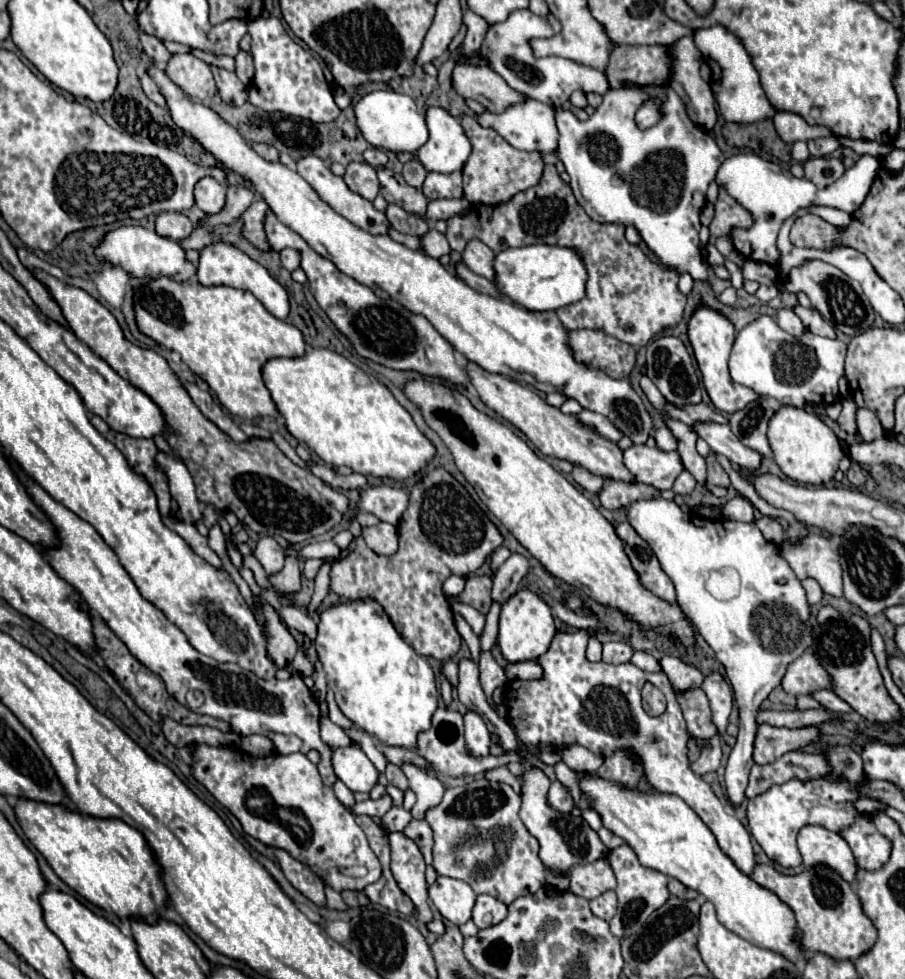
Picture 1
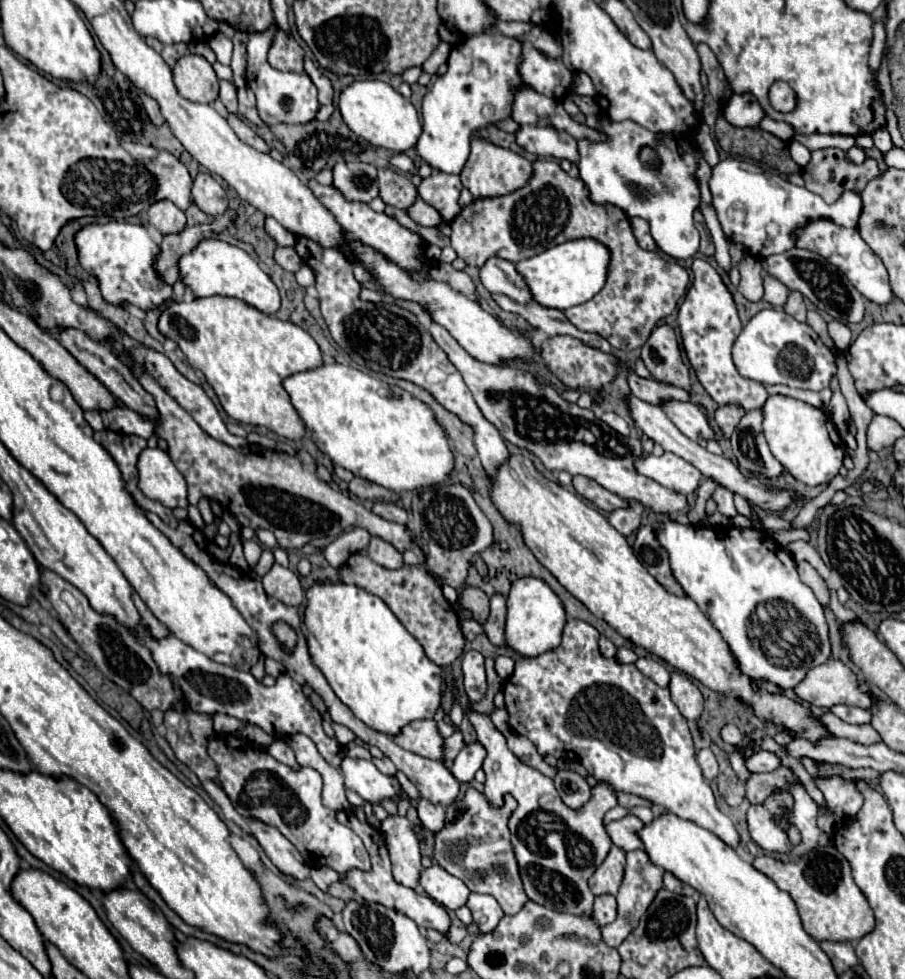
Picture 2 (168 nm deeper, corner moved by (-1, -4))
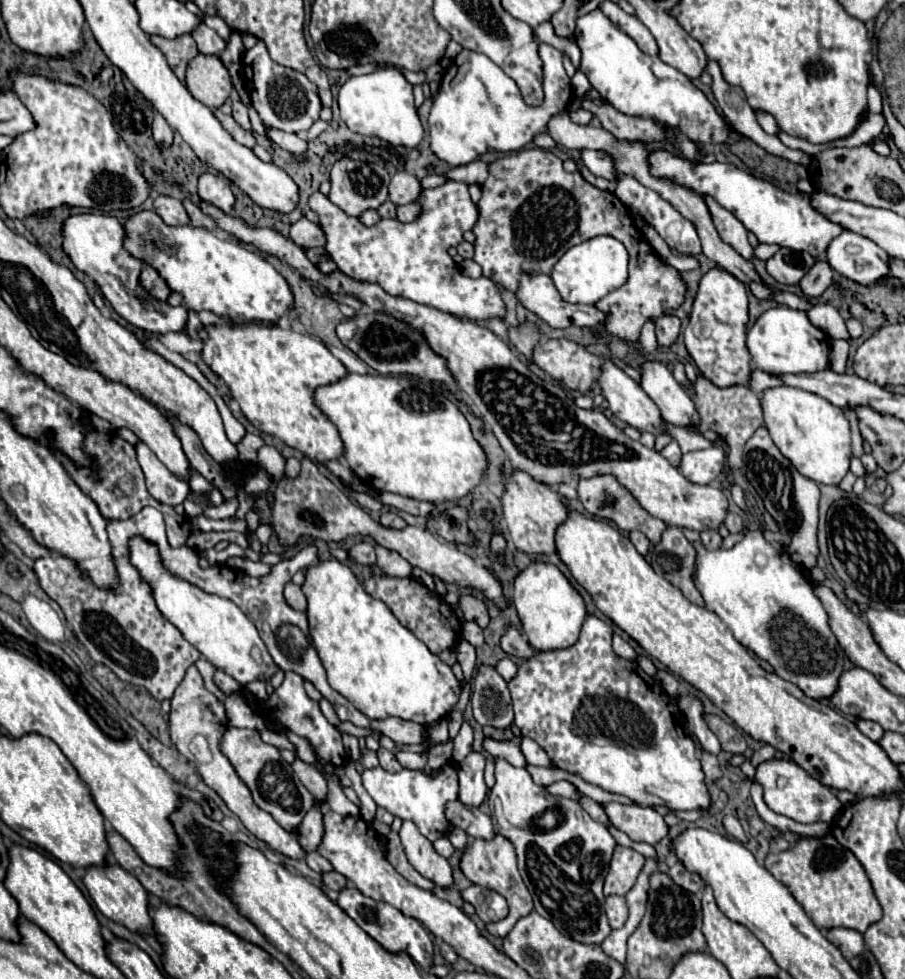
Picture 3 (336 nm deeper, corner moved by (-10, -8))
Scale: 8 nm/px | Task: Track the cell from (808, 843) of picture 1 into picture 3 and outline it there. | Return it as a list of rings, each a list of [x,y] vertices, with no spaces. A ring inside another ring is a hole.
[[[772,758],[762,762],[756,768],[754,774],[754,782],[758,782],[764,788],[764,802],[768,804],[768,808],[776,814],[788,816],[796,822],[826,822],[831,825],[840,818],[842,812],[842,802],[834,796],[834,792],[826,786],[822,786],[818,780],[810,778],[798,764],[784,760],[784,758]]]

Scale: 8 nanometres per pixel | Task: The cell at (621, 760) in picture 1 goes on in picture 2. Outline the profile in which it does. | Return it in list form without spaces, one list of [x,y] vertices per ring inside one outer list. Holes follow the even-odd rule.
[[[467,710],[467,718],[477,732],[477,740],[487,750],[487,758],[483,762],[483,770],[487,774],[483,794],[491,800],[493,806],[503,804],[503,794],[511,794],[519,802],[509,820],[509,830],[513,834],[511,842],[527,896],[533,902],[557,912],[591,914],[595,896],[587,888],[587,880],[609,854],[611,840],[605,834],[601,820],[609,808],[617,806],[617,790],[611,784],[597,782],[597,786],[591,788],[591,800],[579,810],[569,810],[561,802],[553,780],[539,770],[523,764],[509,750],[507,738],[495,728],[487,714]]]

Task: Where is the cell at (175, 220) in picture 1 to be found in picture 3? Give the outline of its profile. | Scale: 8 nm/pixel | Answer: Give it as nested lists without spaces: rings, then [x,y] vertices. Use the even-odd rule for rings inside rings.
[[[158,196],[154,200],[154,208],[168,226],[186,226],[188,224],[188,214],[186,214],[182,202],[176,198]]]

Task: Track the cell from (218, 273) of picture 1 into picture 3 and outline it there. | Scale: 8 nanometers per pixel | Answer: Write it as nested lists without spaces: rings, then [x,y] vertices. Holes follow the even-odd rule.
[[[140,210],[124,222],[124,248],[130,256],[150,264],[168,284],[170,292],[178,292],[184,298],[184,306],[188,310],[200,312],[208,310],[222,318],[244,318],[254,322],[276,322],[294,306],[294,294],[280,272],[276,272],[262,256],[246,250],[244,246],[230,242],[228,238],[218,238],[206,228],[194,226],[168,226],[154,210]]]

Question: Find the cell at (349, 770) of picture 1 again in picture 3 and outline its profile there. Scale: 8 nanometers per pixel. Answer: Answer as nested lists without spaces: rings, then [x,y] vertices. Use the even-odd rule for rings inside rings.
[[[448,762],[442,768],[430,772],[402,768],[396,774],[390,774],[378,766],[372,770],[364,770],[362,782],[366,792],[378,806],[386,808],[390,814],[402,820],[412,820],[430,842],[446,836],[446,830],[450,828],[450,822],[446,820],[446,804],[458,800],[458,772],[454,764]]]

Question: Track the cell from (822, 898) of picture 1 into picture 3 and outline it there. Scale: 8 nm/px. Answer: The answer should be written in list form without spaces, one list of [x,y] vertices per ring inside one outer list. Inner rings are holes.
[[[804,836],[784,852],[770,852],[766,856],[766,870],[790,890],[820,930],[844,926],[864,932],[870,924],[882,918],[882,908],[860,860],[832,836]]]

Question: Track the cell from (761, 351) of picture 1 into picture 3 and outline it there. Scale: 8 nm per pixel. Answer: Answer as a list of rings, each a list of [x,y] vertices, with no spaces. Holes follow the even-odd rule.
[[[776,306],[766,310],[748,330],[746,346],[752,354],[756,368],[772,376],[816,372],[828,368],[828,336],[808,320],[806,312],[792,310],[788,306]]]

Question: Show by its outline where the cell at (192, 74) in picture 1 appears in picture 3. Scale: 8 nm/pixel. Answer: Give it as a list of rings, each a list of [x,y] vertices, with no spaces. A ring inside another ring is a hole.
[[[198,54],[190,60],[186,70],[186,86],[188,92],[208,108],[220,108],[232,92],[230,74],[222,60],[206,54]]]

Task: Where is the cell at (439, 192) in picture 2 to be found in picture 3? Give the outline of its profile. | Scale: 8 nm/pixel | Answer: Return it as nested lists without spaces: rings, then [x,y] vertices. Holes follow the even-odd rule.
[[[446,182],[438,188],[424,189],[417,202],[422,211],[418,220],[402,224],[398,220],[380,220],[366,228],[358,218],[346,216],[334,206],[328,196],[314,192],[308,206],[318,214],[320,226],[326,234],[326,250],[338,268],[362,282],[380,284],[388,294],[402,296],[418,304],[434,306],[442,312],[450,312],[468,320],[504,318],[506,304],[498,286],[490,278],[468,278],[454,264],[448,254],[450,246],[460,244],[466,230],[472,230],[478,220],[478,206],[470,200],[468,186],[464,182]]]

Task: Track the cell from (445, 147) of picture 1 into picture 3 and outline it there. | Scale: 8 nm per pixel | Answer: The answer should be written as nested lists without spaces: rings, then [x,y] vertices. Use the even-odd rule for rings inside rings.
[[[544,44],[544,94],[546,94],[544,106],[528,106],[522,100],[522,94],[520,94],[516,82],[510,76],[506,76],[502,72],[502,68],[498,68],[488,56],[472,52],[472,50],[462,50],[454,58],[454,66],[452,66],[450,74],[444,76],[440,92],[434,96],[434,104],[432,104],[432,110],[428,116],[430,148],[438,158],[446,160],[450,166],[464,166],[488,150],[516,152],[516,150],[524,148],[526,144],[530,144],[536,134],[548,132],[550,118],[564,112],[573,97],[570,78],[562,66],[562,54],[548,44]]]

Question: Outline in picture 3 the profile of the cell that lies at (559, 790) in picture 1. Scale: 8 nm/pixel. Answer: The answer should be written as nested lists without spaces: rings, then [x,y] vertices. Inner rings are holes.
[[[610,802],[604,804],[604,810],[610,822],[618,830],[626,832],[634,842],[646,842],[654,846],[668,836],[668,824],[664,822],[662,814],[658,814],[654,808]]]

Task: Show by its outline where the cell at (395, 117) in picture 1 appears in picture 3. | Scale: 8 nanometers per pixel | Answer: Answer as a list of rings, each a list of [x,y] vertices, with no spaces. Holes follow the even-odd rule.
[[[378,66],[364,76],[350,76],[338,90],[340,116],[352,132],[364,136],[378,136],[394,146],[416,148],[424,136],[420,118],[416,114],[412,84],[398,66]]]

